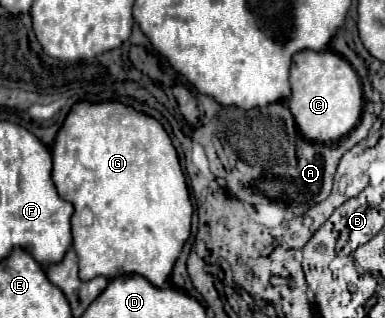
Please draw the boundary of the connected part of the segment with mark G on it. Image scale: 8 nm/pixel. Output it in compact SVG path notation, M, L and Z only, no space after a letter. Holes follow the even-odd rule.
M121 102L75 104L71 108L71 112L67 114L65 124L59 130L59 134L55 138L55 144L53 144L53 182L55 182L55 188L57 188L59 196L63 200L71 202L73 208L75 208L75 216L73 216L73 222L71 222L73 224L73 250L79 256L79 278L81 280L91 280L95 276L115 278L115 276L121 276L121 274L141 274L143 278L147 278L157 288L161 288L167 282L167 278L169 278L169 274L173 270L173 264L175 264L177 256L181 254L185 240L191 234L193 206L191 206L191 200L189 200L189 190L187 190L187 184L185 184L185 178L183 178L183 172L181 172L181 166L179 166L177 152L175 152L175 148L173 148L167 132L163 130L163 126L157 120L147 118L145 114L139 114L133 108L123 106ZM85 208L91 210L91 214L93 214L93 222L91 224L83 224L81 218L79 218L79 214Z

